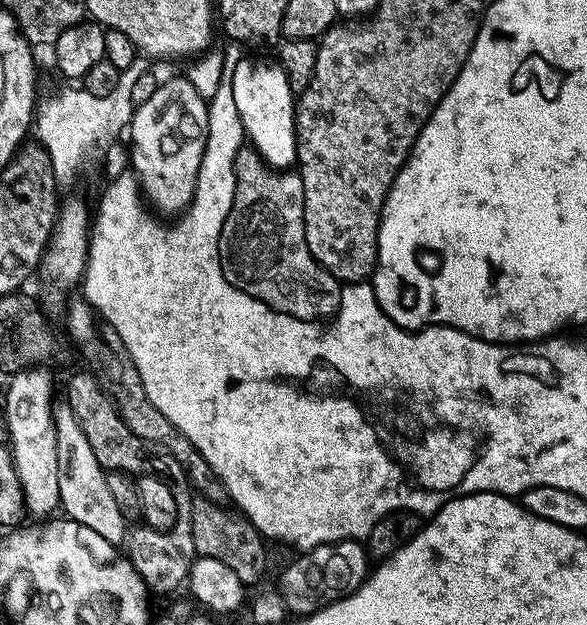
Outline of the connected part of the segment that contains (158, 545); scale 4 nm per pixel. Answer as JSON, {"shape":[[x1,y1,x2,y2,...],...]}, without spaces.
{"shape":[[186,497,177,498,177,519,170,530,153,530,144,524,134,526,137,527,128,531,127,541,123,546,129,563,154,595,172,595,172,590,188,579,191,564,198,557,195,540,191,540,191,508,186,506]]}

